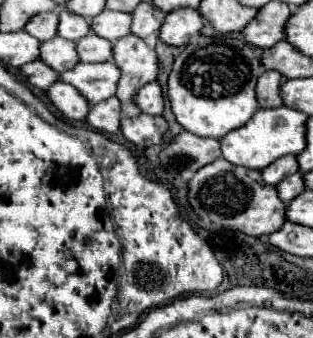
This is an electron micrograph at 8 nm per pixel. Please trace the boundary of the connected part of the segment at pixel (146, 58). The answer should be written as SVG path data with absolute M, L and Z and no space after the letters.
M127 34L113 46L113 64L121 70L117 98L121 100L123 114L139 116L139 108L133 104L135 92L157 78L157 54L141 38Z

